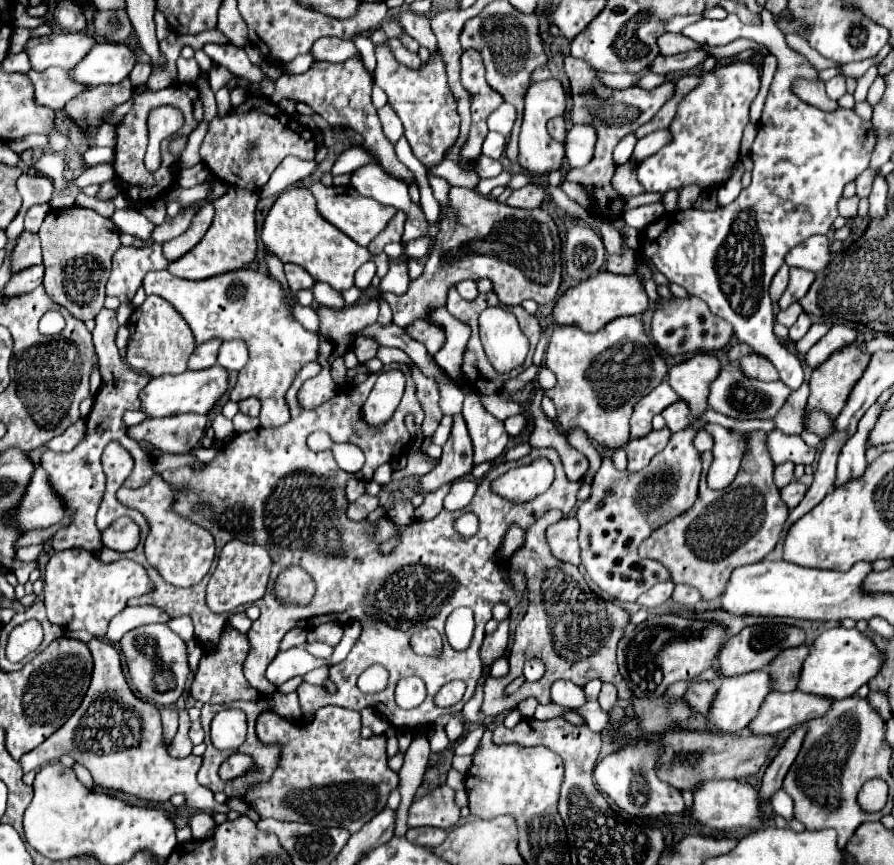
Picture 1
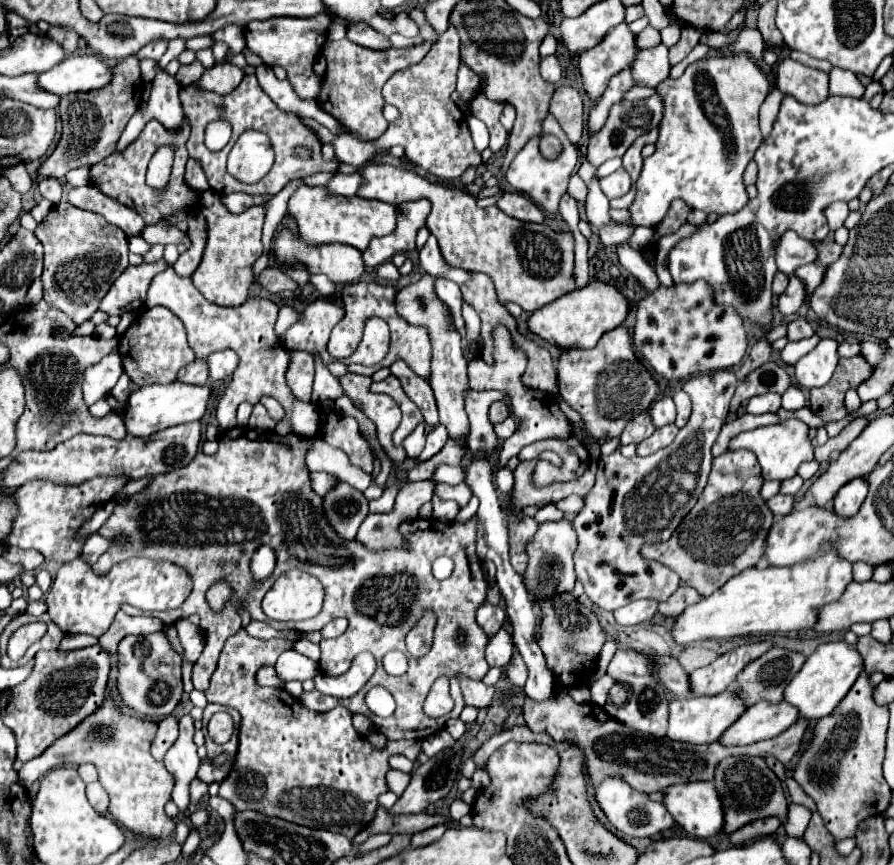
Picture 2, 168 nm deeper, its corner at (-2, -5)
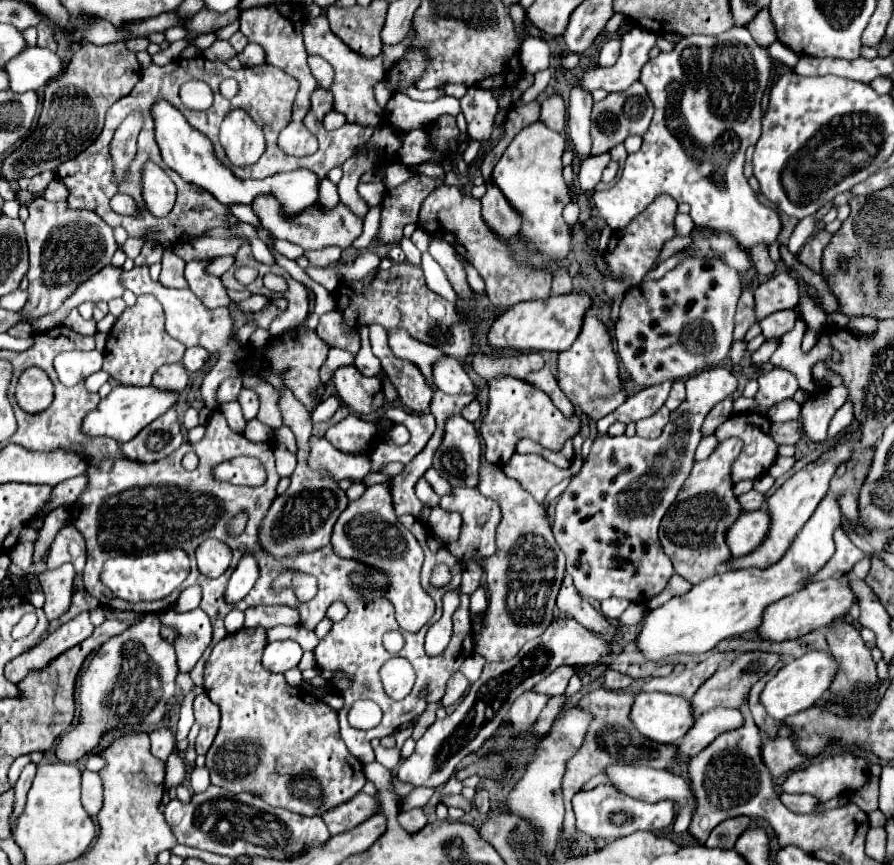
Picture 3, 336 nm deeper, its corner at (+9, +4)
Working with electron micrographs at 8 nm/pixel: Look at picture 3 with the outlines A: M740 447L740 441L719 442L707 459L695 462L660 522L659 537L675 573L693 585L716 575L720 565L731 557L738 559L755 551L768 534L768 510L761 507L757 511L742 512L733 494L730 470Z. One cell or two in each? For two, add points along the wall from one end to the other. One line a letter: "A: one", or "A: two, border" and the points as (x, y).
A: two, border (742, 512), (724, 532), (724, 542), (731, 556)

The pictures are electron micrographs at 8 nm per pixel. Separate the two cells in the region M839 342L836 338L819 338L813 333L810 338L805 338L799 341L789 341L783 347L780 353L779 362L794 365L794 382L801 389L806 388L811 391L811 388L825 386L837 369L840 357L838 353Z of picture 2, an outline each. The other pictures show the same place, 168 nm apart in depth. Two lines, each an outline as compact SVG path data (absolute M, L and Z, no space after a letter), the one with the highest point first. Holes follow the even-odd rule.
M813 333L810 338L805 338L799 341L789 341L785 347L783 347L780 353L779 362L794 365L798 360L809 354L817 344L819 344L821 338L817 334Z
M828 337L820 340L819 344L794 364L794 382L801 389L825 386L837 369L840 357L839 342L836 338Z

